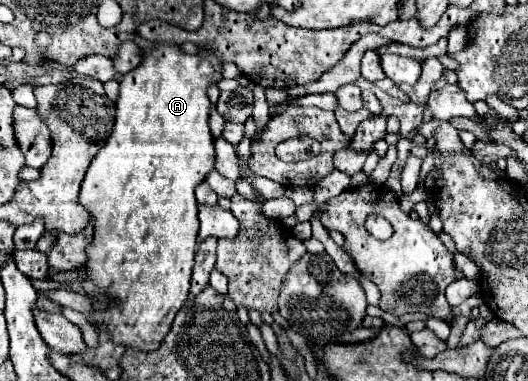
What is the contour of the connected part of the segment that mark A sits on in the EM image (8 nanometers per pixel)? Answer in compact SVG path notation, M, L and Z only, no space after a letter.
M154 42L150 48L142 50L140 66L136 66L128 74L124 74L122 80L120 80L120 94L118 94L118 100L116 100L114 130L112 130L110 138L106 140L106 144L102 146L102 150L92 160L90 168L86 172L86 178L82 182L80 202L82 202L82 206L86 206L86 210L90 210L90 216L94 220L94 242L90 244L88 264L86 264L86 270L84 270L88 274L88 280L86 282L74 282L72 288L74 288L74 292L82 292L82 294L90 294L90 296L96 296L96 294L110 296L112 300L118 302L110 308L104 308L106 312L96 310L94 320L98 324L102 324L112 334L112 340L116 340L118 344L126 344L130 348L156 350L160 346L160 342L164 340L164 336L168 334L174 316L178 314L178 310L182 308L182 304L188 298L190 274L192 274L194 252L196 252L196 234L198 234L198 202L194 198L194 188L198 184L202 184L206 180L206 176L214 170L214 158L216 158L214 156L214 138L212 138L210 126L208 126L208 118L210 118L210 110L212 110L212 102L208 98L208 88L212 84L216 84L214 74L216 74L216 70L214 70L214 66L208 58L204 58L200 54L186 54L176 44Z

